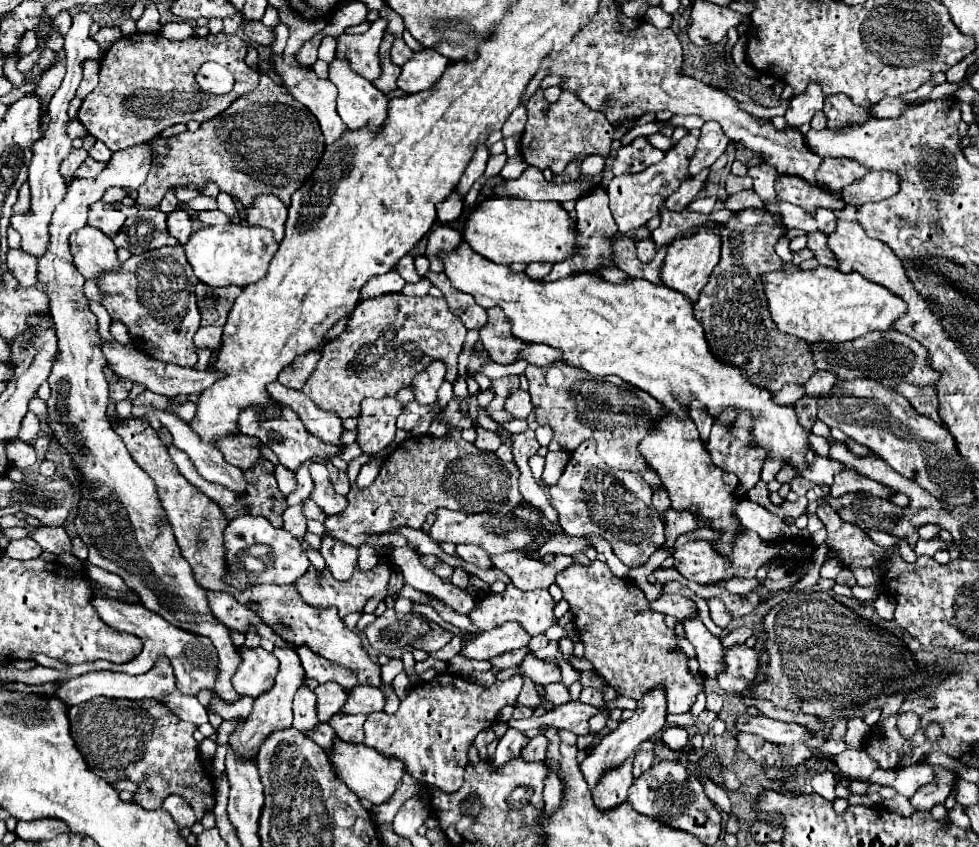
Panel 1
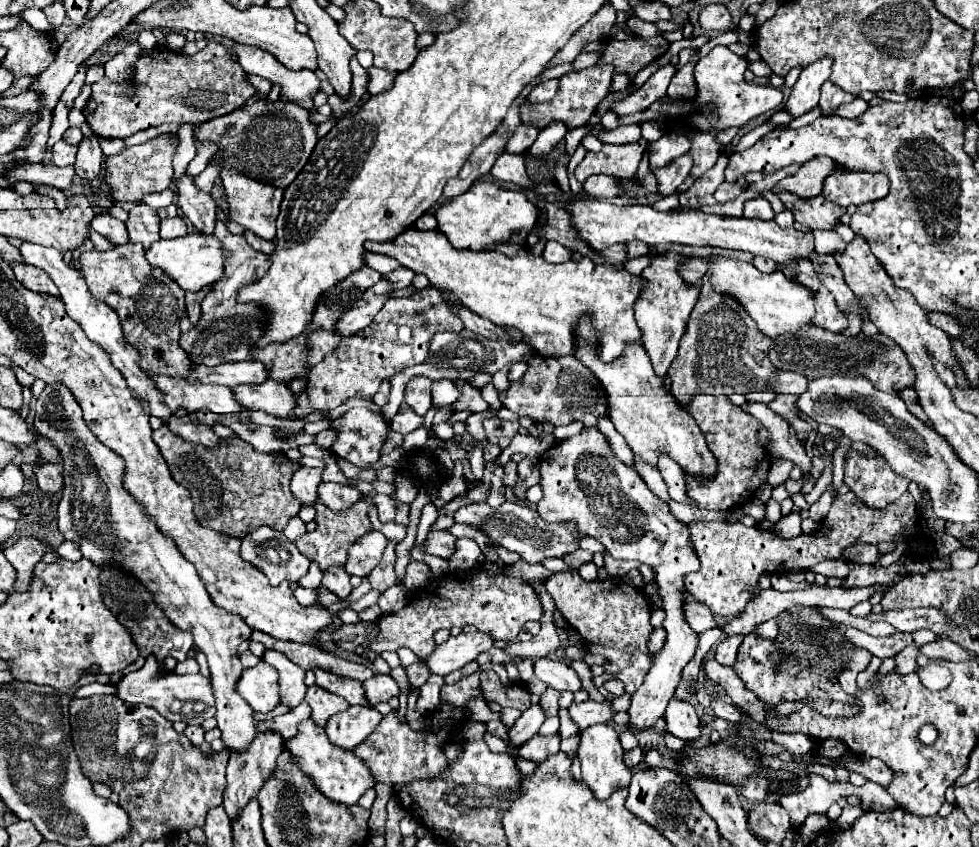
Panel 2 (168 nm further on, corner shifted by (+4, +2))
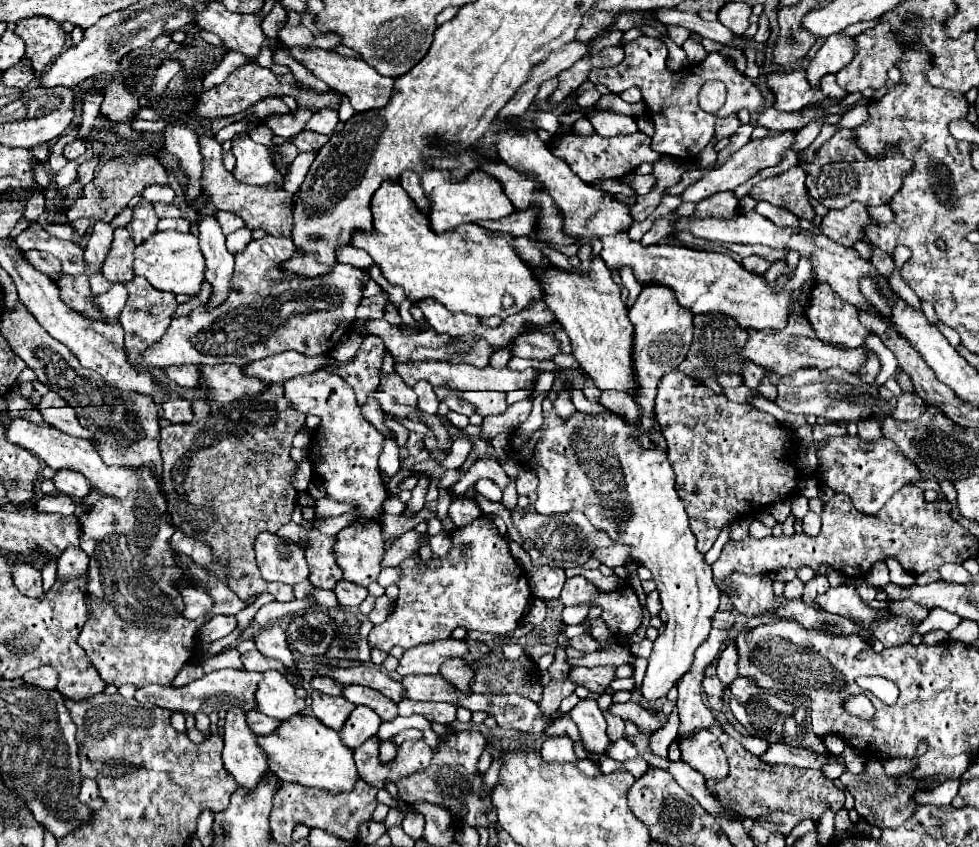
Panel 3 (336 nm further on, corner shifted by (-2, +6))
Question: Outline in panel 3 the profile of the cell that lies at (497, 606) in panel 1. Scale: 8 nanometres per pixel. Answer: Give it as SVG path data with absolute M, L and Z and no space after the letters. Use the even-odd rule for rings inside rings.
M477 517L467 527L453 529L451 541L453 541L453 545L445 557L433 555L427 561L427 565L423 565L419 561L419 555L415 555L415 557L403 559L397 565L401 569L401 579L397 581L399 595L395 599L395 607L389 613L389 617L381 625L375 625L371 629L371 633L369 633L371 647L379 647L385 653L389 653L389 649L395 645L399 645L403 649L411 649L421 643L447 639L455 627L467 627L467 629L499 633L499 635L511 633L513 629L517 629L523 613L529 607L531 589L529 589L525 571L511 557L509 543L497 531L493 521L489 521L485 517Z

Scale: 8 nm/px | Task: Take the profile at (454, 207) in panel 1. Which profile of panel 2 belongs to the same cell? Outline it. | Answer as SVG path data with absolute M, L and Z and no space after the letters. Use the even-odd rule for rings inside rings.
M495 133L489 135L489 137L485 139L485 143L471 153L471 157L467 159L467 163L465 163L463 169L459 171L459 175L447 181L447 185L445 185L445 189L443 189L443 197L445 197L445 199L457 197L457 195L465 193L465 191L475 183L475 179L487 175L487 173L491 171L495 159L497 159L497 155L503 151L505 143L507 143L507 141L501 141Z

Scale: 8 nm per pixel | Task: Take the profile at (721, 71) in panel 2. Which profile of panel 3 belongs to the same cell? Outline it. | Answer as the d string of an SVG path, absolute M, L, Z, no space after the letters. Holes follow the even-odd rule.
M645 35L627 43L627 55L619 65L607 69L591 69L589 73L591 83L601 83L611 93L619 93L629 87L639 87L647 105L647 113L651 113L651 121L655 125L651 149L679 159L695 159L713 137L717 115L705 113L697 101L701 87L711 79L723 81L727 85L727 101L717 111L717 115L731 115L741 109L749 109L751 113L755 113L761 109L763 105L761 91L755 87L755 83L749 77L739 75L737 69L729 65L721 53L709 53L707 59L701 61L699 65L689 65L681 71L671 71L667 67L665 43Z

